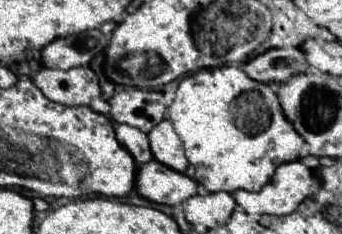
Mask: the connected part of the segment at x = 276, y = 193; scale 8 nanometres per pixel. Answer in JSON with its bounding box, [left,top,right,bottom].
[234,161,318,215]

